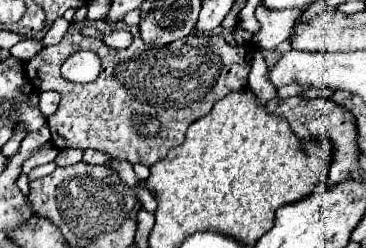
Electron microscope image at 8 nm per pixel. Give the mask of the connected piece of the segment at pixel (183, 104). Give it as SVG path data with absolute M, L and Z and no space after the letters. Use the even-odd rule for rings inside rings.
M75 24L69 28L65 38L57 46L45 46L37 56L33 56L31 60L25 62L25 76L33 84L35 91L57 90L63 96L57 112L47 118L47 124L53 134L51 142L57 148L81 148L81 150L95 148L95 150L103 150L103 152L107 152L119 160L131 162L131 164L153 166L171 148L179 146L185 140L185 130L189 128L189 124L203 118L215 106L217 100L225 98L233 90L247 86L247 76L251 70L251 56L253 56L253 52L247 46L231 46L221 36L211 36L211 34L191 34L187 38L183 38L179 42L171 42L167 46L147 46L135 32L133 32L133 36L135 36L135 40L127 50L113 50L113 48L105 46L103 40L79 36L79 28ZM81 40L83 40L83 48L95 50L101 58L101 74L91 84L71 84L71 82L63 80L63 76L59 72L59 66L73 52L77 52L81 48ZM133 114L159 118L159 122L161 122L159 134L141 136L139 132L135 132L129 126L129 122L131 122L129 118Z

